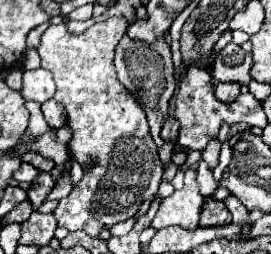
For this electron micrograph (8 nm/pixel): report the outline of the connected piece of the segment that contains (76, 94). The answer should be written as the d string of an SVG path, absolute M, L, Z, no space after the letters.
M112 17L102 23L94 23L80 35L72 35L68 27L60 23L60 25L50 25L44 31L42 43L38 47L42 67L54 73L54 81L58 87L54 99L62 103L68 111L68 125L72 127L74 133L72 141L68 143L70 157L76 159L80 165L86 165L88 159L94 161L94 165L86 169L82 181L74 185L72 193L66 199L58 201L54 217L60 227L66 227L68 231L82 229L92 237L98 237L104 227L110 229L114 223L134 217L140 205L156 195L162 179L162 161L158 159L158 147L150 137L146 113L140 107L140 103L128 93L128 89L116 79L116 69L112 59L114 59L114 49L124 31L126 31L124 17Z

